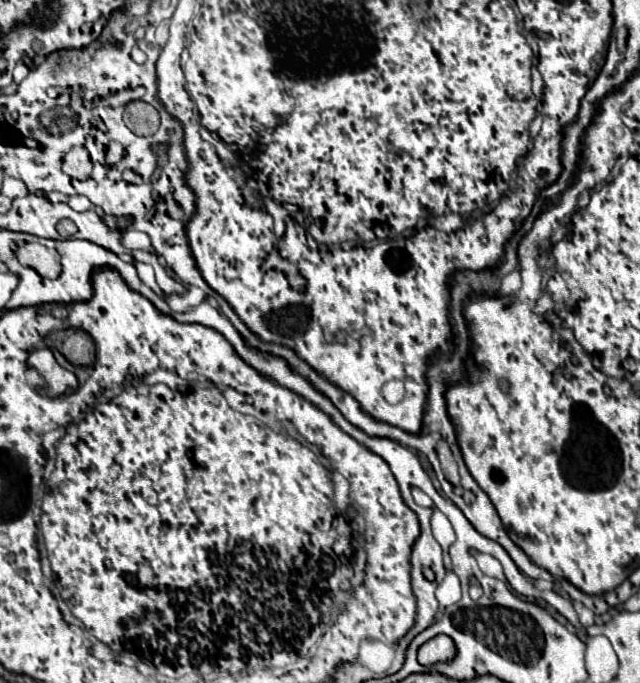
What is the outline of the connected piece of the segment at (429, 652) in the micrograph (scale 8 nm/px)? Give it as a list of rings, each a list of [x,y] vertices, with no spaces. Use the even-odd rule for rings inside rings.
[[[443,634],[427,640],[417,652],[417,658],[423,666],[441,662],[441,660],[451,660],[453,656],[455,656],[455,644],[449,636],[443,636]]]

